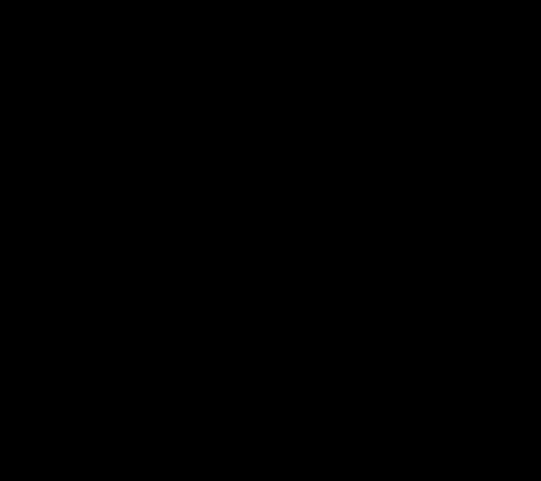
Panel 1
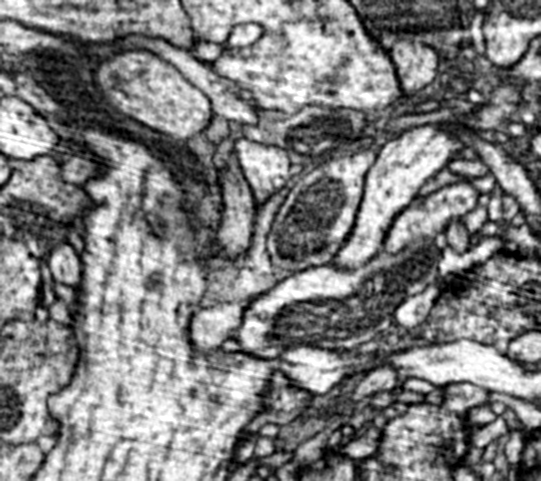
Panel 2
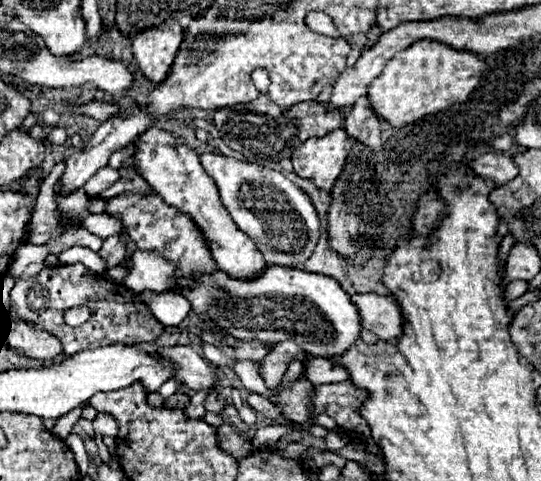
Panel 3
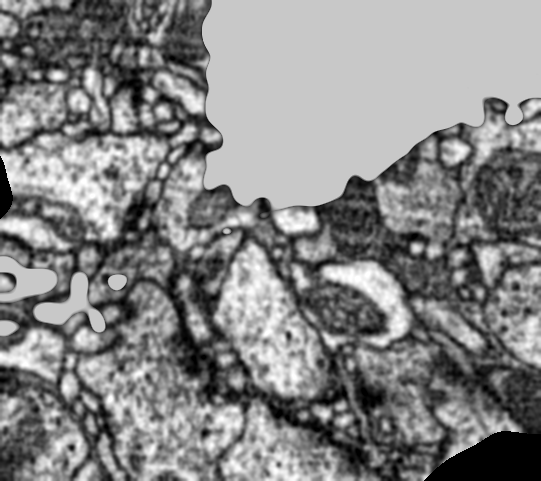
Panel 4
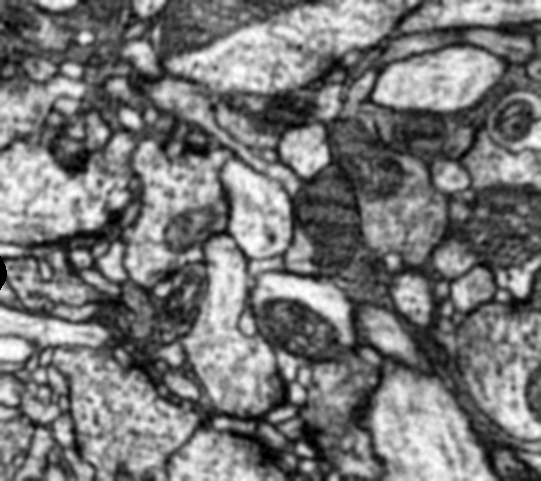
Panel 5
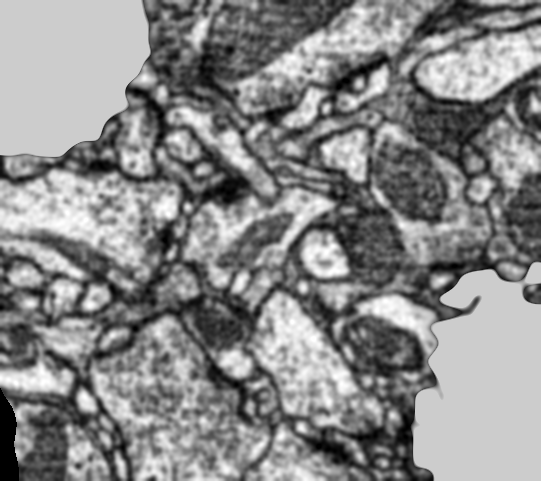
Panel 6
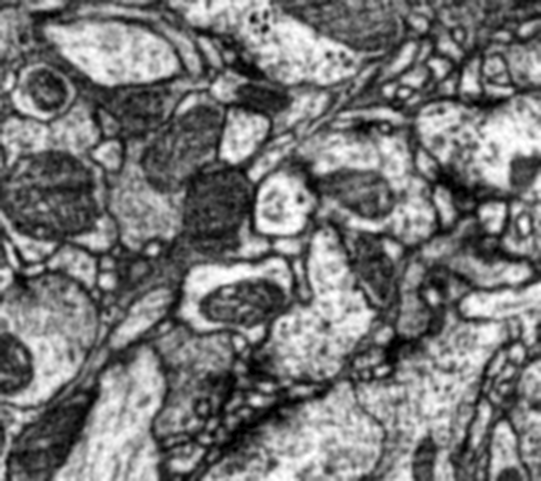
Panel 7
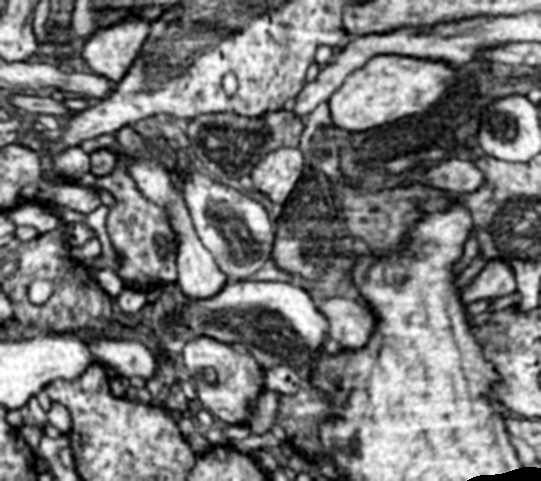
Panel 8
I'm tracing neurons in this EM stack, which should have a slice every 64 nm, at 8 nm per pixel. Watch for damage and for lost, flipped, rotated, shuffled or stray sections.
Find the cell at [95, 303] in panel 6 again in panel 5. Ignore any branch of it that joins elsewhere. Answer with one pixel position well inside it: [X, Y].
[81, 257]

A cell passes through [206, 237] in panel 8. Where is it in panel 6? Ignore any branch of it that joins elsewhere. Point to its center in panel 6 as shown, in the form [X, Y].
[319, 251]

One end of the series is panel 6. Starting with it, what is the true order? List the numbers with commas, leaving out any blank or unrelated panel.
6, 4, 7, 5, 8, 3, 2

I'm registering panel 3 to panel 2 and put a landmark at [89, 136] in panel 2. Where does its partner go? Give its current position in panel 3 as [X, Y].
[490, 132]

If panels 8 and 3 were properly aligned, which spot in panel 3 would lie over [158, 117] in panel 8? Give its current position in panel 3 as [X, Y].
[188, 111]

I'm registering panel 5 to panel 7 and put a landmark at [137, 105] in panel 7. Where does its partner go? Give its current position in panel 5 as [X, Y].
[418, 125]

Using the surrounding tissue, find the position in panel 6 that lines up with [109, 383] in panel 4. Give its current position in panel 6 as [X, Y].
[128, 409]

